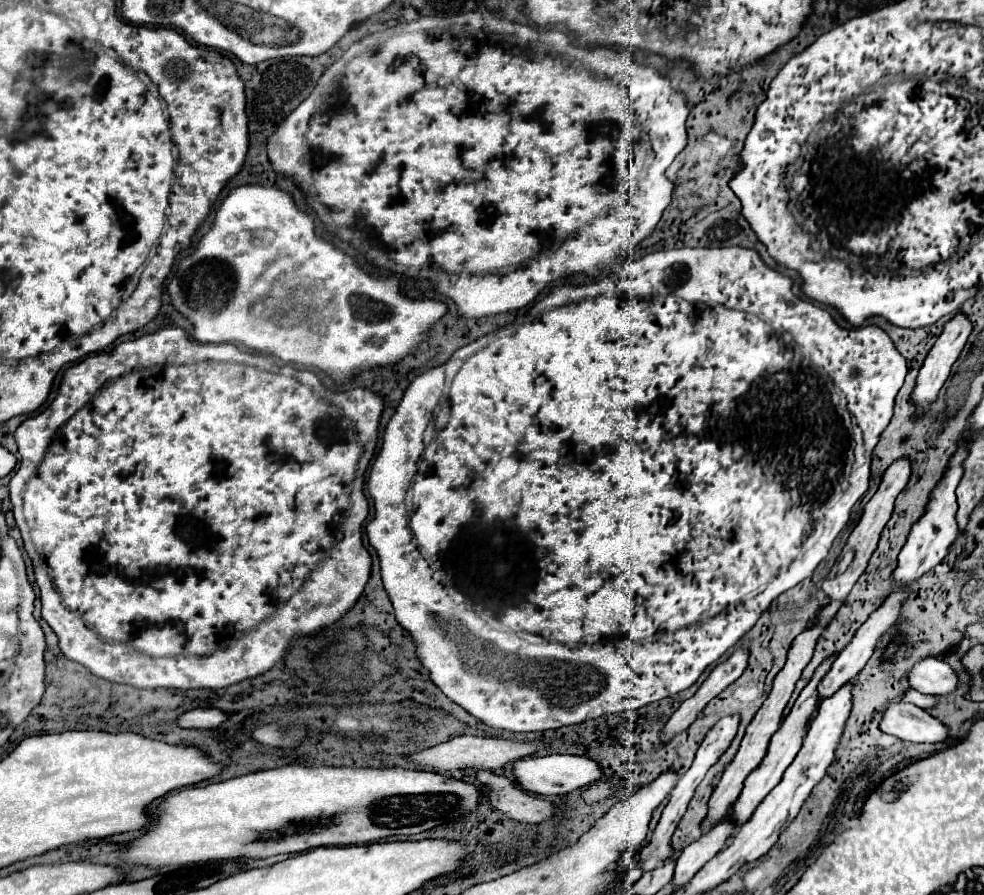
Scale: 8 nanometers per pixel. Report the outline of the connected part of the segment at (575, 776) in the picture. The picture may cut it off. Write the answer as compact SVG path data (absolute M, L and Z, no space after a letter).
M550 754L550 756L528 756L518 762L514 762L514 778L518 786L530 794L538 796L556 796L556 794L568 794L572 790L584 788L592 782L596 782L602 776L602 768L586 758L586 756L564 756L564 754Z

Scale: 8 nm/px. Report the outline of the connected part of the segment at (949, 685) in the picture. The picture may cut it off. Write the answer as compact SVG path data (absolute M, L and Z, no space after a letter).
M924 658L908 672L908 684L922 694L948 694L956 688L956 682L956 674L942 658Z

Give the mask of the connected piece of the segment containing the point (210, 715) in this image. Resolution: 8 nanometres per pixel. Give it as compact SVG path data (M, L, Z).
M196 708L192 712L186 712L186 716L180 716L178 726L182 728L198 728L198 730L214 730L222 722L226 722L226 714L216 708Z

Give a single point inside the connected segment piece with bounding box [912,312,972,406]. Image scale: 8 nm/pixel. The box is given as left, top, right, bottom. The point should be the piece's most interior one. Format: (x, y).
(945, 352)

